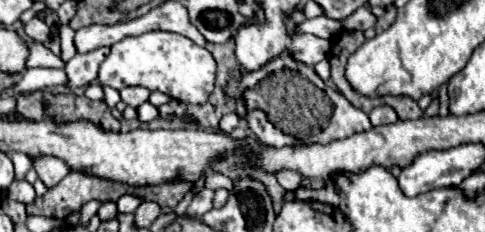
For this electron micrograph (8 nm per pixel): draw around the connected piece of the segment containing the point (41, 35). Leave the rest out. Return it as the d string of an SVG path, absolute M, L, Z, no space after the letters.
M34 17L24 25L24 30L35 42L44 43L50 37L50 29L37 17Z

